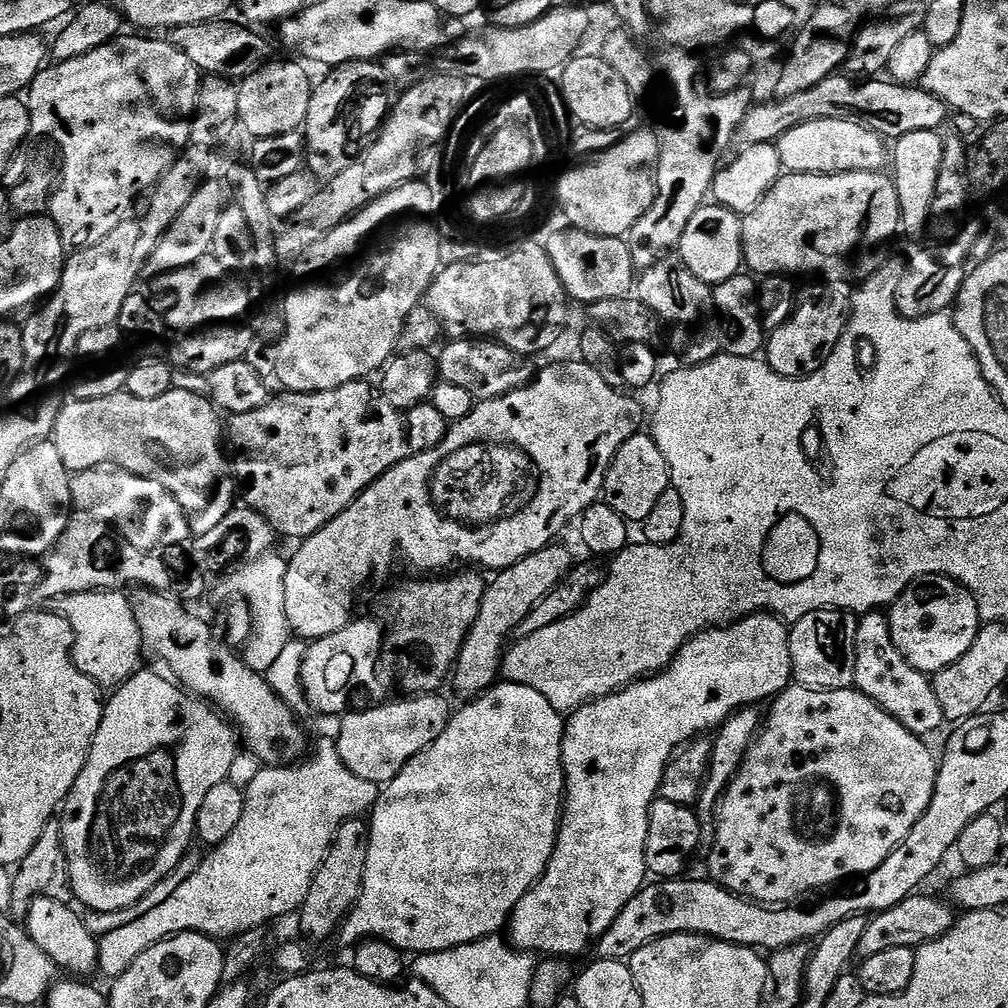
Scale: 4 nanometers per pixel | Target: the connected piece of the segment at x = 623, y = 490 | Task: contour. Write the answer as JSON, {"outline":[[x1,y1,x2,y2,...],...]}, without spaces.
{"outline":[[637,434,631,436,618,450,610,470,606,474,606,482,602,493,603,503,610,505,629,522,643,522,650,518,650,510,654,510,658,498,666,494,672,482,672,471,668,468,662,450,658,450,651,435]]}

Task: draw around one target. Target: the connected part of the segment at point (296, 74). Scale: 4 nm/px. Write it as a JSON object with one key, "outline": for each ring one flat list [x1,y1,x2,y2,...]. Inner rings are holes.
{"outline":[[269,62,253,76,239,81,238,114,243,131,248,131,252,138,277,136,287,132,295,132,301,127,310,110,310,98,314,80,300,64,276,64]]}

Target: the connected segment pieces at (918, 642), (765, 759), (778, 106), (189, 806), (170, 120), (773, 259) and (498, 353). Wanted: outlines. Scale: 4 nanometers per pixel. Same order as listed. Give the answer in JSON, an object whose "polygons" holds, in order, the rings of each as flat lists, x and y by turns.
{"polygons":[[[925,576,910,585,886,612,894,646,919,672,935,674,958,662,975,642,982,621,974,598,949,576]],[[789,686,771,701,766,714,771,716,772,720,766,716,763,717,769,722,764,739,760,741,760,744,752,741,744,761,740,763,740,768,728,783,728,788,719,801,720,817,716,820,716,837,712,840,712,853,708,856,707,875,729,892,768,904,774,904,780,897,795,893,797,889,804,888,807,884,826,883,828,880,837,879,838,876,844,877,845,880,854,876,867,877,869,872,882,866,882,862,886,862,886,858,894,849,903,844,914,822,918,822,918,818,926,814,930,806,930,798,934,798,937,757,935,755,932,757,931,750,924,745,927,743,921,737,906,730,902,722,886,714,886,710,882,710,873,700,866,698,866,694,857,692,855,687,825,692,815,688]],[[848,74,830,75,822,82,818,82,818,86,810,86,810,90,802,90,802,94,772,98,769,104,759,104,749,108,746,118,742,118,738,133,741,145,771,144,779,140,782,134,794,130,794,126,802,126,802,122,814,122,826,118,834,118,842,122,858,122,869,128,871,132,883,136,885,141,895,142,902,139,903,136,914,134,916,130,934,132,943,129,943,124,947,122,948,116,950,117,950,109,942,102,942,98,930,94,925,88,898,84,887,78,868,78,861,82]],[[137,674,129,678,128,683,121,684,118,690,111,693,112,700,110,696,110,706,104,709,104,722,98,726,95,745,88,755,88,764,82,766,80,780,74,782,72,795,62,805,64,849,66,858,72,862,72,895,77,901,80,899,85,904,85,909,93,912,112,912,130,907,175,870,184,854,193,847,192,840,194,841,196,836,198,810,202,810,202,802,206,802,206,794,210,794,214,786,227,781,230,766,238,754,238,736,233,725,226,722,225,717,218,714,217,709,210,706,208,701,194,698,187,690,176,692,177,685,172,684,167,684,160,676]],[[144,34,128,35,117,36,106,46,98,46,98,50,90,50,90,54,82,54,82,58,70,58,49,63,40,69,40,73,32,79,32,85,26,90,26,103,30,110,33,133,37,137,45,136,42,138,59,147,63,156,62,179,51,197,50,219,57,224,58,234,62,238,65,249,68,250,93,248,95,244,102,242,102,238,106,238,110,234,110,230,118,227,123,220,129,219,131,212,128,211,131,210,132,203,140,195,143,197,145,193,156,187,158,181,168,173,170,166,174,166,180,159,192,139,192,115,196,113,196,99,202,79,200,68,194,66,194,62,190,62,190,58,186,58,186,54,182,54,182,50,175,48,167,39,147,40,144,37,147,35]],[[794,172,781,175,779,182,766,194,766,198,758,204,749,216,743,217,743,221,744,263,749,269,752,267,753,270,751,269,751,271,760,278,769,276,787,276,789,278,797,278,796,276,821,276,824,279,821,281,824,282,844,282,840,280,863,282,874,276,885,263,884,247,895,238,896,232,898,236,901,231,896,181,891,175,884,172,839,172,833,176,815,176,809,172]],[[456,338,446,344,438,352,439,379,445,384,462,386,462,390,468,391,478,402,499,400,533,379,533,361,510,351,504,344,497,344,495,339]]]}

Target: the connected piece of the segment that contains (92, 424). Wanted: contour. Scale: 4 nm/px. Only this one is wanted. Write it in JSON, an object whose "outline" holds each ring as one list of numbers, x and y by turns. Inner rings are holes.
{"outline":[[173,387,171,392,162,394,162,398,143,400,134,398,125,390,106,398,73,399,71,403,61,407,54,433,58,454,62,454,62,462,66,462,66,470,70,474,111,466,132,476,158,482,158,486,165,488,176,499,178,506,182,506,184,515,188,517,188,531,193,537,210,534,210,530,214,530,232,513,238,500,238,485,233,465,226,455,226,428,222,420,220,424,221,413,208,396,190,394]]}

